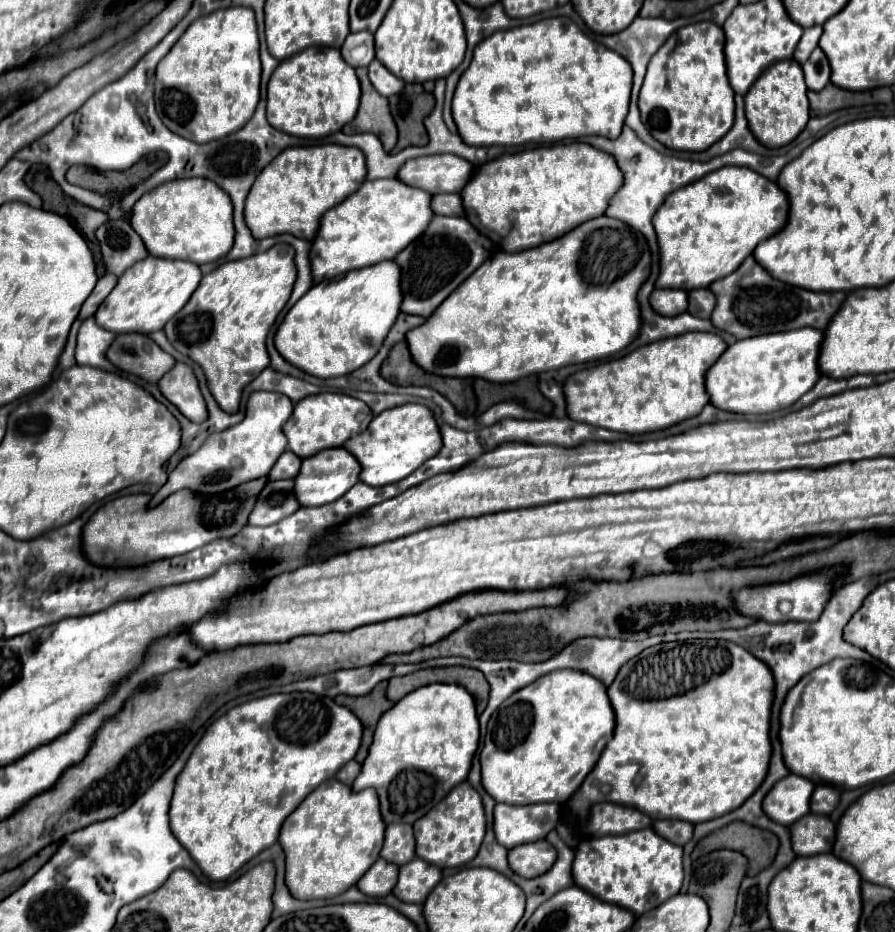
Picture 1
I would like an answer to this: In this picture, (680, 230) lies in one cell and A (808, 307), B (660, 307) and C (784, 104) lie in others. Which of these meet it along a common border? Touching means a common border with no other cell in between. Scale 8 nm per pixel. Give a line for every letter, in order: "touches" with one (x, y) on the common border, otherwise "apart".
A: touches (730, 272)
B: touches (671, 289)
C: apart

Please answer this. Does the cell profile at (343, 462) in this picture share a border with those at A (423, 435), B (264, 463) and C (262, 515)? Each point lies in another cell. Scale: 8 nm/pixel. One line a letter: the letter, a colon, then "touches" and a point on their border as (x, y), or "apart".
A: touches (356, 459)
B: apart
C: touches (294, 494)

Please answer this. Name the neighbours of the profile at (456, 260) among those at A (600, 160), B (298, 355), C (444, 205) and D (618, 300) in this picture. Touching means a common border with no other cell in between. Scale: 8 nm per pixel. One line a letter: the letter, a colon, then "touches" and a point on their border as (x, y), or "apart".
A: touches (480, 232)
B: touches (398, 285)
C: touches (448, 215)
D: touches (461, 283)

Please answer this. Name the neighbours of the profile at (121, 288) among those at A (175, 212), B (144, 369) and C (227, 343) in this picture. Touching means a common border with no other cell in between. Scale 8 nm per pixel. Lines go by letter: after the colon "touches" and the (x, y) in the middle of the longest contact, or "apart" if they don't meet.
A: touches (175, 258)
B: touches (132, 332)
C: touches (185, 303)

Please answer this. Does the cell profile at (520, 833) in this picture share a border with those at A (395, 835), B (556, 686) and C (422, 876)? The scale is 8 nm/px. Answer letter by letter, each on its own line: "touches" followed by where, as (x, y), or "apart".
A: apart
B: touches (530, 803)
C: apart

